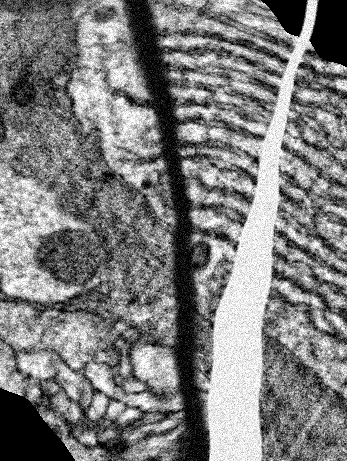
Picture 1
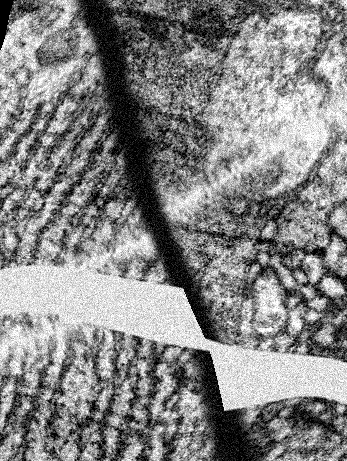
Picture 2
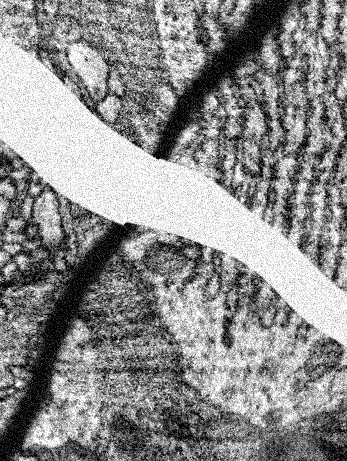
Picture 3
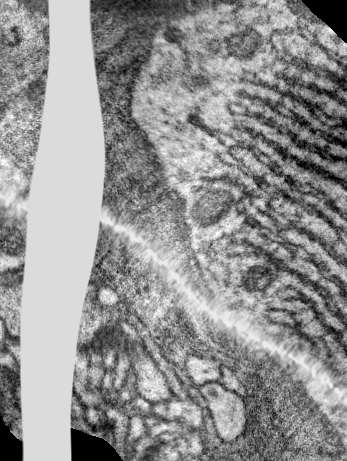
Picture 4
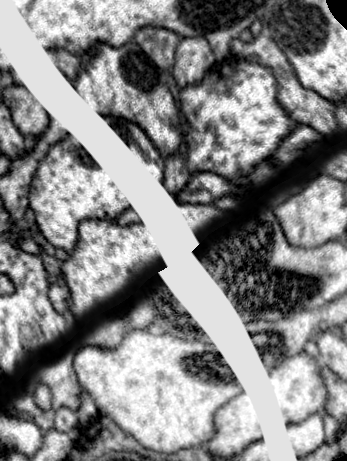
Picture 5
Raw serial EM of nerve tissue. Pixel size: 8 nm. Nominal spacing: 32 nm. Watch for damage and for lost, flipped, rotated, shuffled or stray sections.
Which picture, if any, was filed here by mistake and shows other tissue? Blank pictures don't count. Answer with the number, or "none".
5

